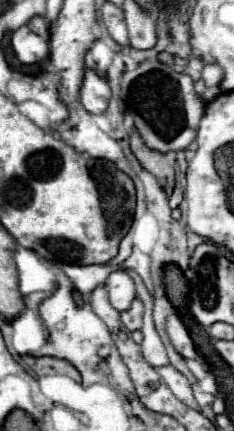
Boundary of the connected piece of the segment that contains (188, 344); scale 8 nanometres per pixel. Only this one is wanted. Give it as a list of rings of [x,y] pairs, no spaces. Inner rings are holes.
[[[169,315],[167,317],[167,333],[171,337],[171,343],[173,347],[185,357],[185,359],[195,359],[197,357],[197,351],[195,351],[195,345],[189,337],[189,331],[185,329],[185,325],[181,323],[181,319],[177,315]]]

